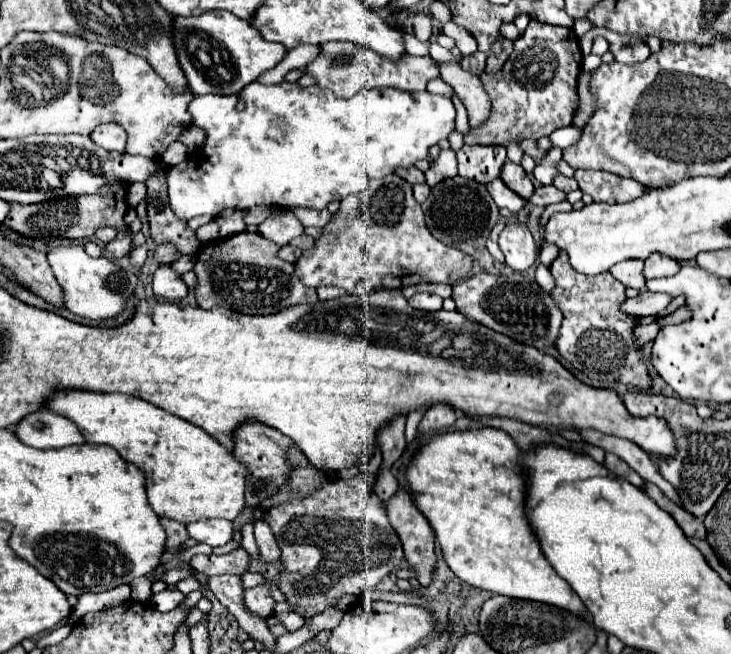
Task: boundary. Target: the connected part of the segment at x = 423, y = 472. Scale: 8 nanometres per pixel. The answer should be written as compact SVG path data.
M468 429L468 431L446 431L434 435L424 447L416 451L406 467L406 487L414 499L418 511L428 519L436 533L444 561L464 583L490 591L494 595L506 595L516 599L530 599L550 603L572 613L584 613L586 607L580 597L568 587L564 579L542 559L540 545L532 535L524 519L524 491L526 477L520 467L520 449L502 429Z

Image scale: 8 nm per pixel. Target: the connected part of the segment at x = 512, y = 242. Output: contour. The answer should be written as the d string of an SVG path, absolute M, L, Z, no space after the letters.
M508 221L500 233L500 249L506 255L506 265L514 271L526 271L536 261L536 243L524 223Z

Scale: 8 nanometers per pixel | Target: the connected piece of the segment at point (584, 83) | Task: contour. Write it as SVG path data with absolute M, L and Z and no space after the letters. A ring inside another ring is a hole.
M582 71L578 79L578 95L580 100L578 113L576 113L576 117L572 120L574 127L578 127L578 129L582 129L590 121L594 111L596 111L596 99L590 93L588 83L590 83L590 71Z

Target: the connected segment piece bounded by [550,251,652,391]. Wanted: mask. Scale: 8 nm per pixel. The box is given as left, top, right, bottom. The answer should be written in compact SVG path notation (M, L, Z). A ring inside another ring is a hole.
M560 251L556 261L550 265L550 271L556 281L552 297L564 313L564 323L556 341L558 353L574 369L582 371L592 381L592 385L612 387L614 383L622 383L642 391L650 389L652 377L646 367L642 347L636 345L634 335L638 317L626 315L620 307L620 303L626 301L626 287L608 271L594 277L574 271L564 251Z

